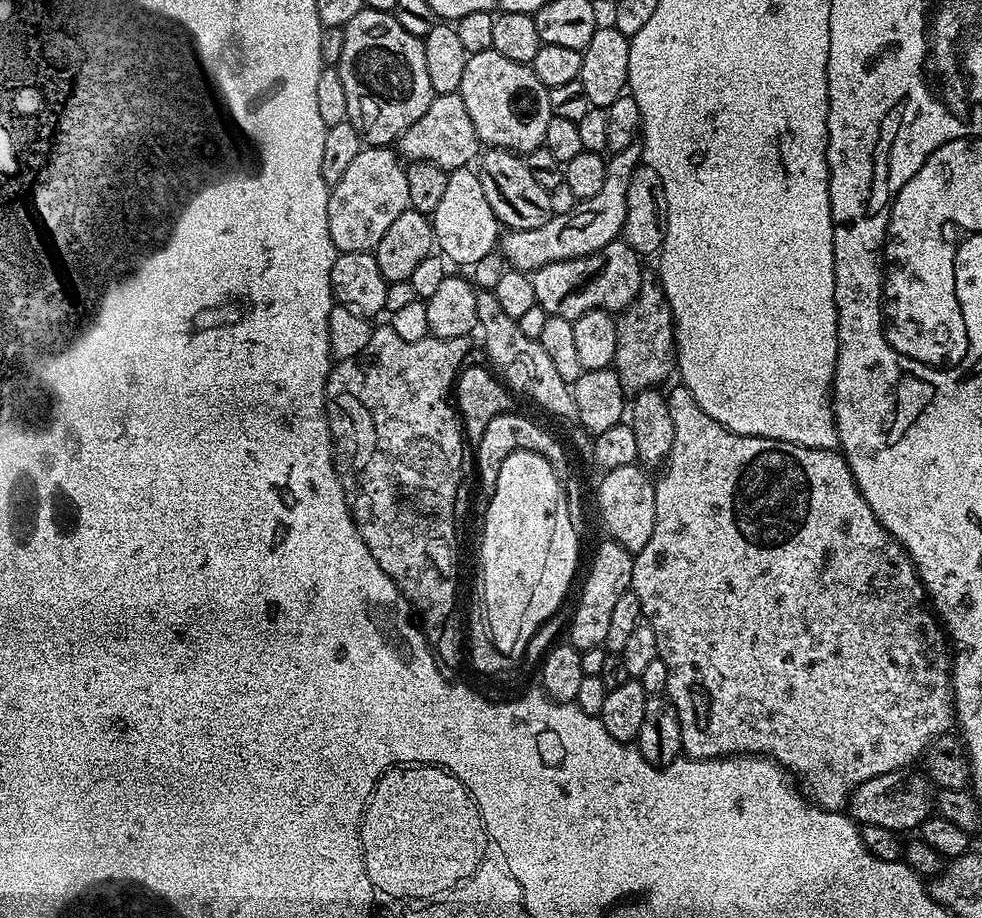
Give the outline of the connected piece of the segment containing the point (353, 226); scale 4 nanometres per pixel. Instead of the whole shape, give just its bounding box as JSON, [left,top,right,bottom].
[328,146,408,253]

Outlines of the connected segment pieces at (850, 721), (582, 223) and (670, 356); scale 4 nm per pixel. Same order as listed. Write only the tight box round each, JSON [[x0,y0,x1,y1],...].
[[631,382,954,812],[498,143,642,273],[614,278,677,394]]

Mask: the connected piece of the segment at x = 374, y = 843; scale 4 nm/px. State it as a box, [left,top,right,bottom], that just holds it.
[364,768,484,893]

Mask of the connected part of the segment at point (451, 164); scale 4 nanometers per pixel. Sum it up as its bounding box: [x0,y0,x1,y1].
[398,94,480,172]

